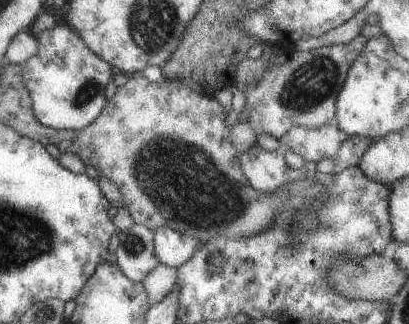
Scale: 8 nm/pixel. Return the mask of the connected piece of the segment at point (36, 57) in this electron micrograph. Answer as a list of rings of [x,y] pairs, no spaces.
[[[56,23],[37,34],[38,48],[22,64],[22,78],[30,93],[30,105],[41,125],[59,130],[80,130],[103,111],[107,97],[105,88],[116,75],[111,64],[97,57],[66,24]]]

